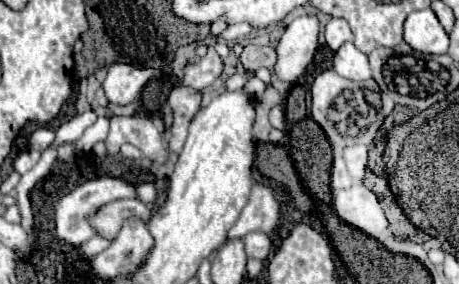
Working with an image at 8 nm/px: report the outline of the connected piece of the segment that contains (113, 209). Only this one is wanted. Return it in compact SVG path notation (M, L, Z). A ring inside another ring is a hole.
M118 199L118 201L112 201L112 203L102 205L88 219L90 219L96 235L112 241L116 237L120 225L122 225L122 221L126 217L132 217L132 215L138 215L138 217L142 217L142 219L148 221L150 209L144 203L136 201L136 199Z

